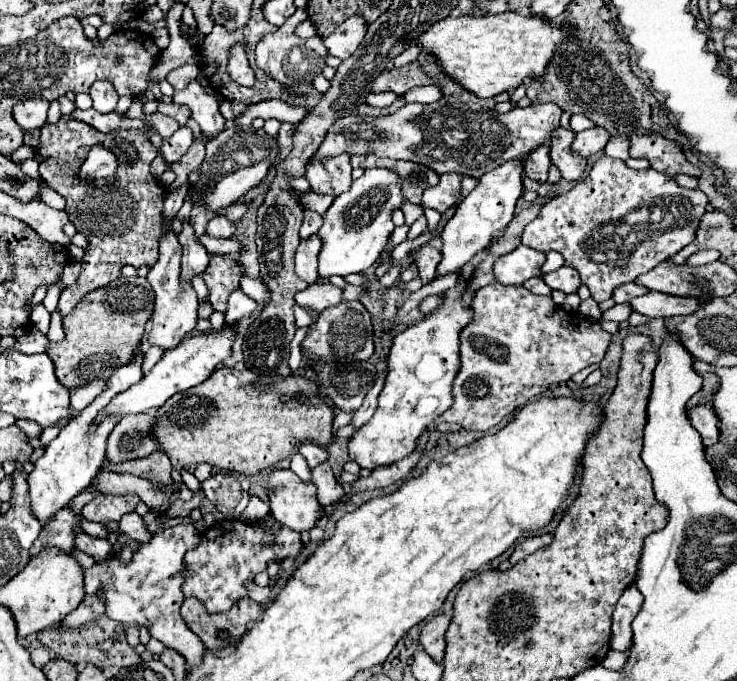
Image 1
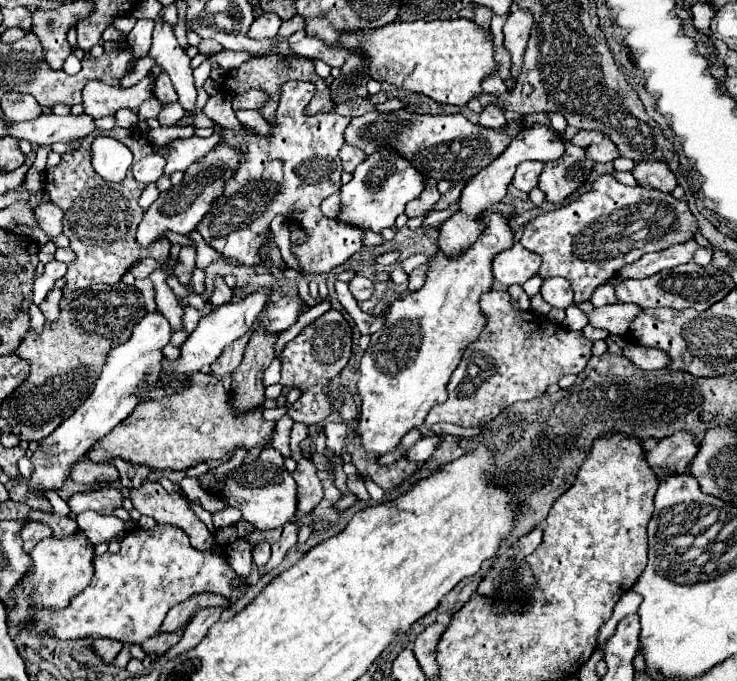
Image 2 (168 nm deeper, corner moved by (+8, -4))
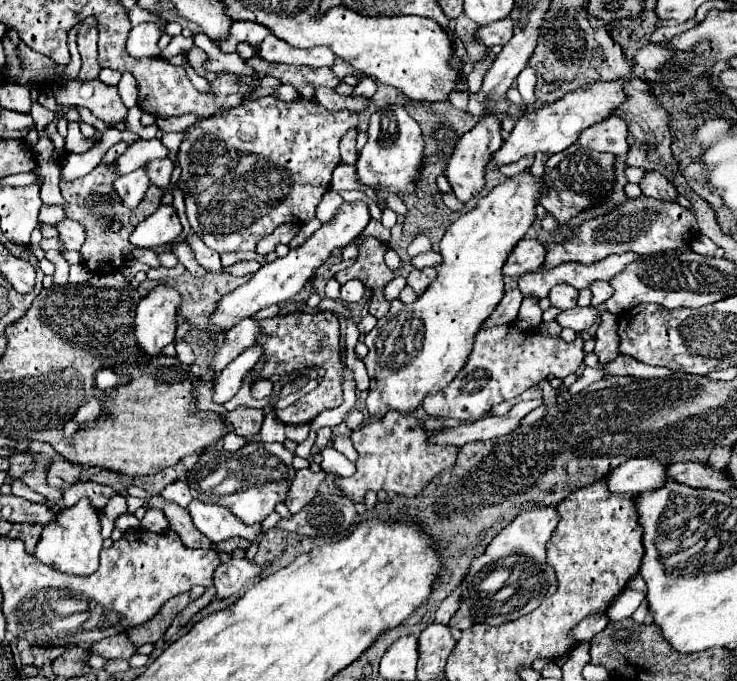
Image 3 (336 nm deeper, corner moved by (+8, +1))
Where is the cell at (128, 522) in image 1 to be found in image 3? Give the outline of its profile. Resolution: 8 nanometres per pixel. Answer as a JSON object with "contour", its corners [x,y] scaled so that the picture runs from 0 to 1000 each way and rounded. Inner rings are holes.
{"contour":[[[153,727],[151,736],[145,739],[145,744],[137,750],[137,786],[140,791],[151,789],[153,780],[153,768],[156,762],[172,750],[172,742],[170,742],[170,730],[164,727]]]}

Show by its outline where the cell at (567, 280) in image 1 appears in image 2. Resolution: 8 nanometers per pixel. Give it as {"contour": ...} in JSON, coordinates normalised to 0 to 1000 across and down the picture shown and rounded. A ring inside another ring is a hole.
{"contour":[[[748,408],[739,411],[734,420],[734,435],[742,446],[748,446],[750,452],[769,452],[777,446],[777,423],[769,411],[764,408]]]}

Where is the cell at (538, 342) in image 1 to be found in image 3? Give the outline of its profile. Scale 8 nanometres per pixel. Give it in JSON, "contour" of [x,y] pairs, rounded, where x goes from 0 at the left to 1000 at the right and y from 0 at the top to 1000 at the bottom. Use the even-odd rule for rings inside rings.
{"contour":[[[696,474],[682,480],[653,483],[645,495],[642,518],[620,554],[593,580],[582,580],[574,589],[574,601],[588,612],[612,612],[623,618],[647,618],[664,609],[666,598],[707,580],[712,571],[729,565],[742,554],[761,554],[780,548],[791,533],[794,492],[786,489],[777,504],[764,501],[758,492],[712,489]]]}

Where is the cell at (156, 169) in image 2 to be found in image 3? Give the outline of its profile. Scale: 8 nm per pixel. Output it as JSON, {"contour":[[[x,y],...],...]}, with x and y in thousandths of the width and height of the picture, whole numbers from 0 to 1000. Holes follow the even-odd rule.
{"contour":[[[189,245],[172,257],[164,257],[156,269],[153,269],[159,286],[167,292],[167,298],[172,304],[186,304],[189,295],[194,292],[199,275],[202,275],[202,257],[199,257],[199,245]]]}

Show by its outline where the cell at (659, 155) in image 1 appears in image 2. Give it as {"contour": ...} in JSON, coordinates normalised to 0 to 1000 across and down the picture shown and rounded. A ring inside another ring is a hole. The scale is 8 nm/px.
{"contour":[[[867,238],[859,247],[859,258],[864,270],[872,276],[910,282],[919,273],[916,256],[905,247],[905,241],[897,241],[897,238]]]}

